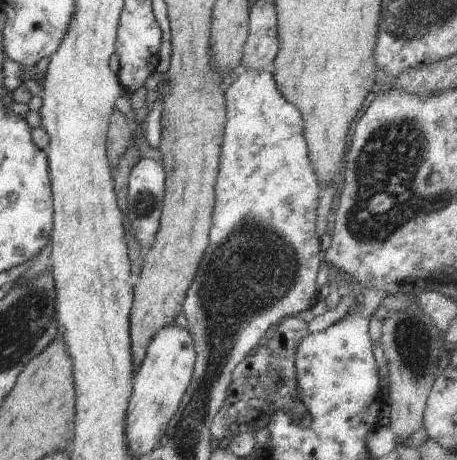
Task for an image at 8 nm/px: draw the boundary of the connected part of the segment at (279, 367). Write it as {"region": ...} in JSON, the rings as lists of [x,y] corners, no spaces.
{"region":[[[290,316],[280,320],[272,339],[254,349],[254,355],[246,356],[232,372],[232,383],[228,386],[226,399],[213,419],[212,437],[221,440],[233,438],[242,432],[256,433],[266,427],[278,410],[284,410],[294,420],[305,421],[307,409],[297,393],[296,352],[301,337],[310,333],[308,323]]]}

